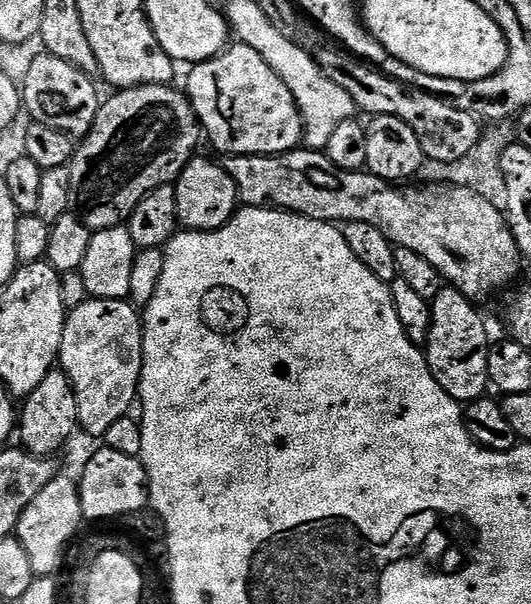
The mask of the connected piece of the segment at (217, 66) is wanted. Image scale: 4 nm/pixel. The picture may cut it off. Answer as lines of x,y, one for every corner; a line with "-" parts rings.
231,43
211,60
189,69
184,91
205,135
230,156
278,156
303,143
301,110
292,90
247,44

